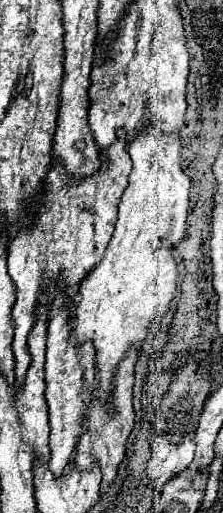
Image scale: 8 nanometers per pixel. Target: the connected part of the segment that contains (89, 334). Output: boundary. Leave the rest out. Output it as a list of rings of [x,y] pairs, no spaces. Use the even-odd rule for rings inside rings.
[[[147,125],[141,129],[129,145],[129,155],[133,159],[133,169],[129,173],[129,183],[119,199],[117,223],[111,241],[103,253],[103,259],[95,269],[87,273],[81,281],[77,311],[75,311],[75,341],[85,343],[93,341],[97,349],[97,377],[99,377],[99,393],[107,399],[111,389],[111,377],[115,373],[115,365],[127,355],[127,349],[141,349],[149,327],[157,315],[165,315],[167,307],[175,295],[177,267],[171,255],[173,245],[177,245],[185,235],[187,225],[187,203],[189,203],[189,187],[191,181],[181,169],[181,137],[179,133],[163,133],[159,125]]]

